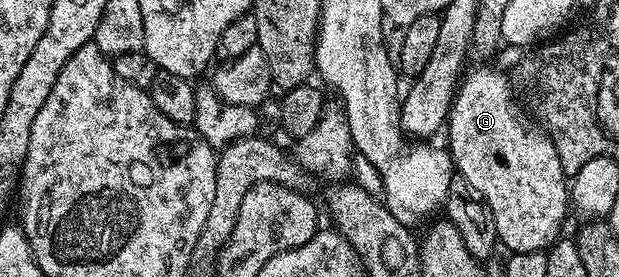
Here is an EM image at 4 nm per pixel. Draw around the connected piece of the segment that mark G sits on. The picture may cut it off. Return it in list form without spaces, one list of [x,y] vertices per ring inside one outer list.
[[[476,67],[469,75],[467,72],[452,96],[452,107],[446,120],[447,131],[446,147],[451,154],[455,174],[483,199],[494,217],[497,240],[503,246],[505,243],[512,253],[544,251],[551,247],[561,234],[564,214],[570,211],[570,183],[562,169],[562,161],[558,161],[558,149],[554,149],[552,138],[522,110],[509,76],[492,67]]]

